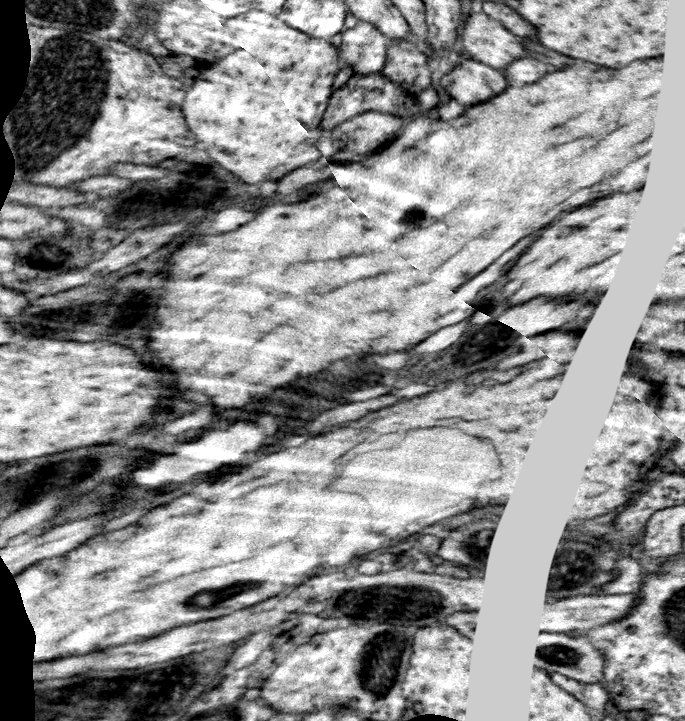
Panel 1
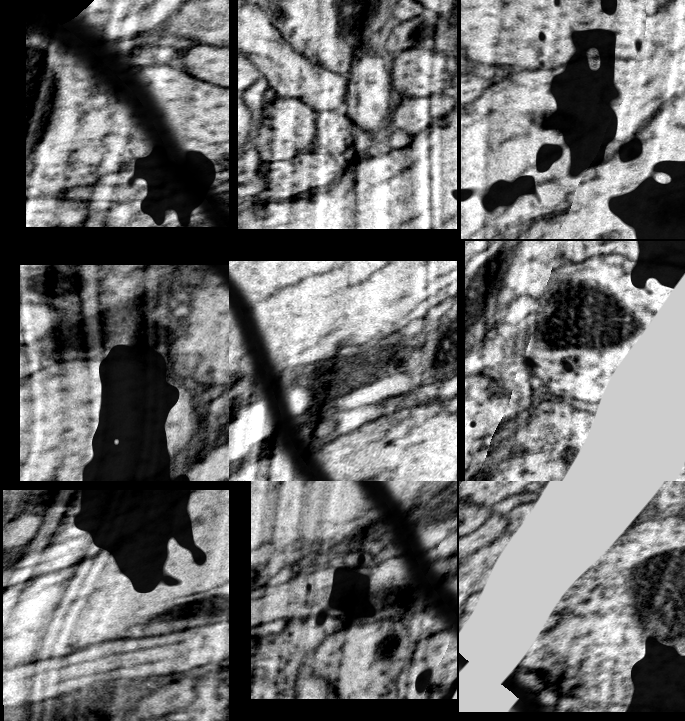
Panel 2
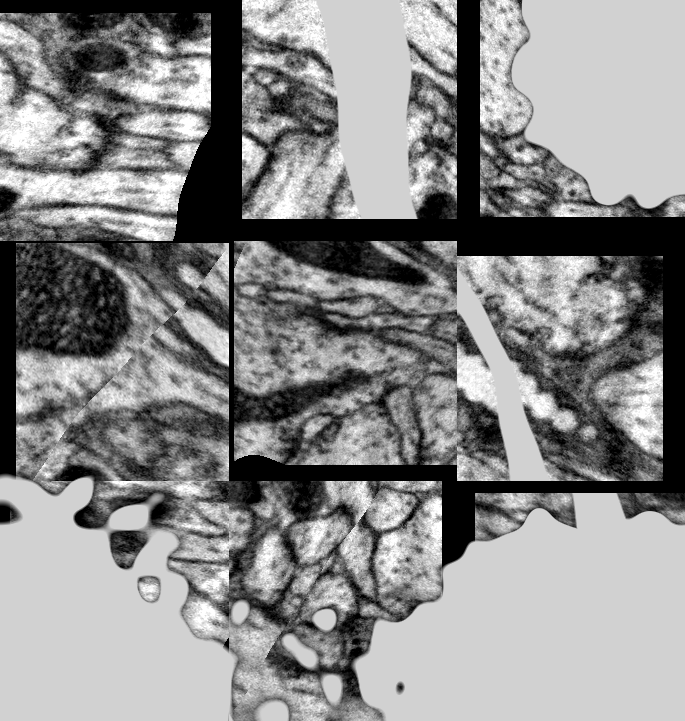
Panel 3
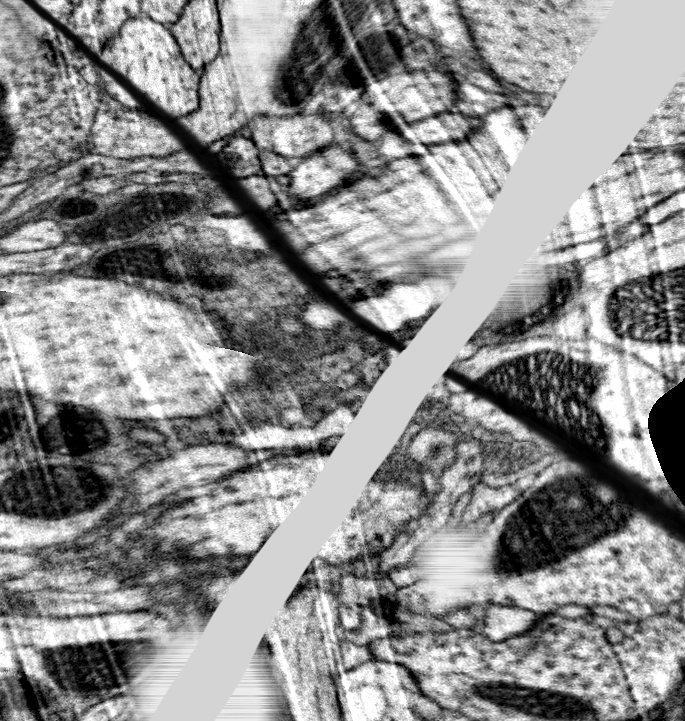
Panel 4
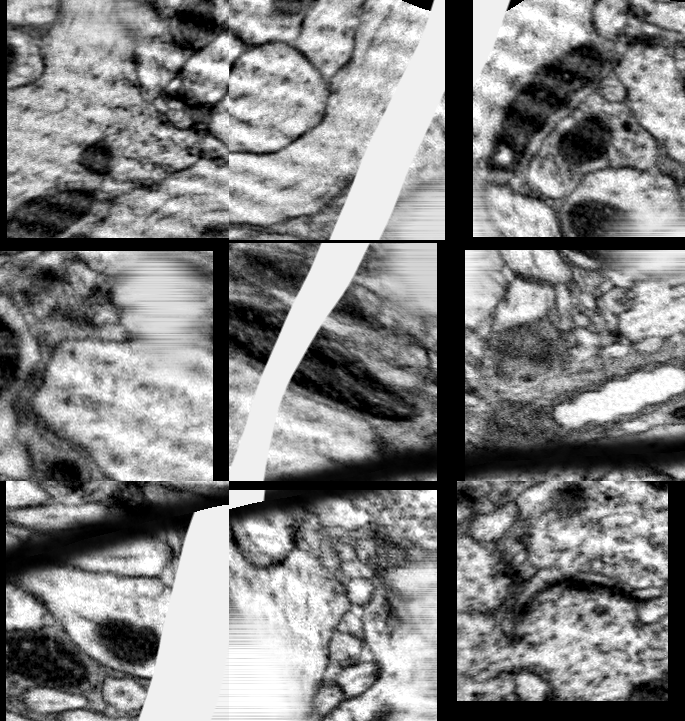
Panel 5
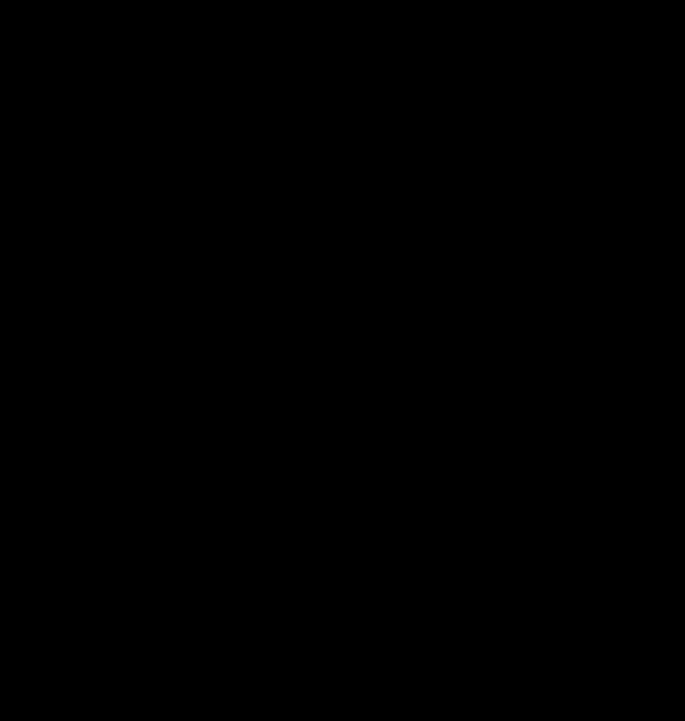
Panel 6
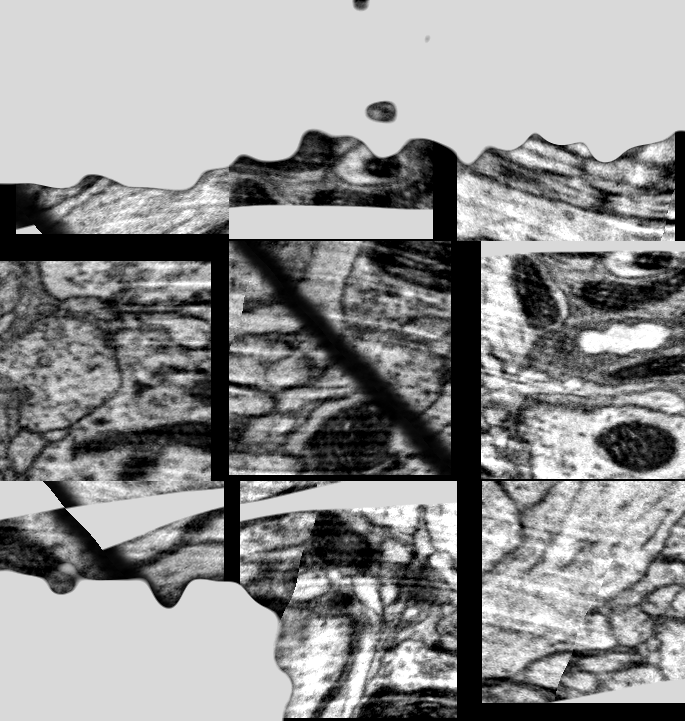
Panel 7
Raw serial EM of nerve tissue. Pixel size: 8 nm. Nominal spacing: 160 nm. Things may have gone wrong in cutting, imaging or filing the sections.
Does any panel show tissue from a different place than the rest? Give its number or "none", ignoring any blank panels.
none

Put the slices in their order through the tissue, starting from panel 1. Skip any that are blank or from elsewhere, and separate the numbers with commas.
1, 2, 3, 4, 5, 7

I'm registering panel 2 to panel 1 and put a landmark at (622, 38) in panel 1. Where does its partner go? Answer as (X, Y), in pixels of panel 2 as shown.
(553, 41)

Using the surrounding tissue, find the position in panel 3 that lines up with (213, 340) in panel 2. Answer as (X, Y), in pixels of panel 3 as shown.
(637, 337)

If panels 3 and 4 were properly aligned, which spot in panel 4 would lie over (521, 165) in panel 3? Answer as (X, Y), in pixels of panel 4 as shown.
(120, 149)

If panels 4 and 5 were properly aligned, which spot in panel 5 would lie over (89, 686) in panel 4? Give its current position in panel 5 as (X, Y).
(116, 658)

